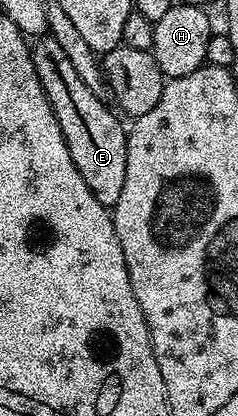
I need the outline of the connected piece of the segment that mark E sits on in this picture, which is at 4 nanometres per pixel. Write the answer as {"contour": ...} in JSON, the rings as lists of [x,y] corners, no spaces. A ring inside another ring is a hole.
{"contour":[[[48,34],[38,37],[30,45],[30,50],[33,66],[37,70],[41,86],[49,98],[51,109],[61,126],[61,134],[65,138],[69,154],[73,158],[81,178],[85,178],[89,190],[93,190],[97,202],[113,206],[117,202],[117,198],[121,198],[121,189],[125,187],[125,158],[127,157],[127,132],[125,128],[119,125],[118,118],[99,101],[100,97],[97,93],[89,90],[89,86],[85,86],[85,82],[81,82],[77,70],[73,70],[73,62],[69,62],[65,50],[52,36]]]}

